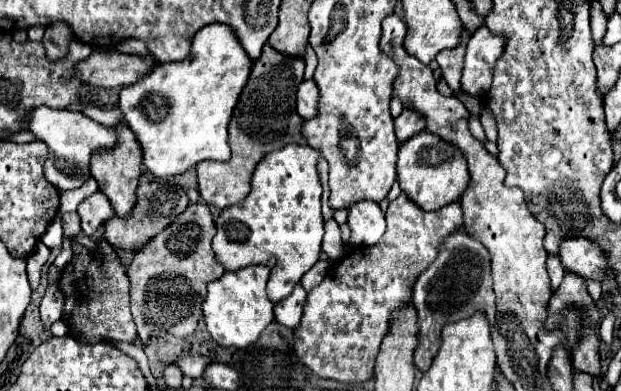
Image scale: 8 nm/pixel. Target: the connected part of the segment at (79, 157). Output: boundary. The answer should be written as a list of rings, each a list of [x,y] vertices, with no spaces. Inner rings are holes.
[[[45,105],[35,107],[33,111],[27,113],[25,127],[37,139],[47,143],[49,154],[44,163],[44,175],[61,191],[81,187],[91,177],[89,175],[89,157],[91,157],[93,149],[113,147],[115,141],[117,141],[113,129],[103,127],[101,123],[83,115],[81,111],[51,109],[51,107],[45,107]]]

